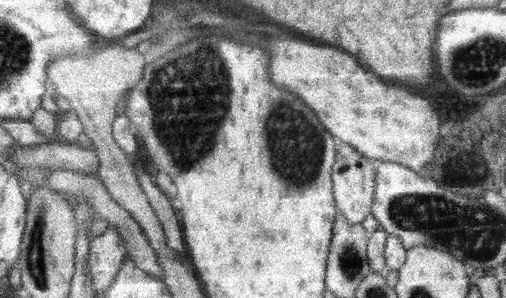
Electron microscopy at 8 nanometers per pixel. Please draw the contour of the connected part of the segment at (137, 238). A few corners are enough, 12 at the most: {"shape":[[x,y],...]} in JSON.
{"shape":[[56,168],[47,186],[86,197],[154,278],[165,272],[141,224],[96,175]]}

